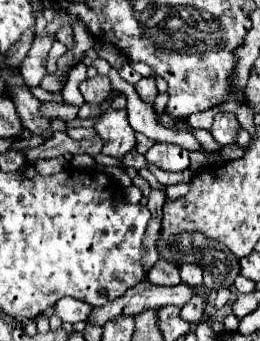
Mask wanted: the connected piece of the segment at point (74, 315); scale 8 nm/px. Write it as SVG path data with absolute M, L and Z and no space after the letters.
M64 297L56 303L56 315L66 321L66 323L76 323L76 321L86 321L90 315L92 307L84 301L72 299L72 297Z

